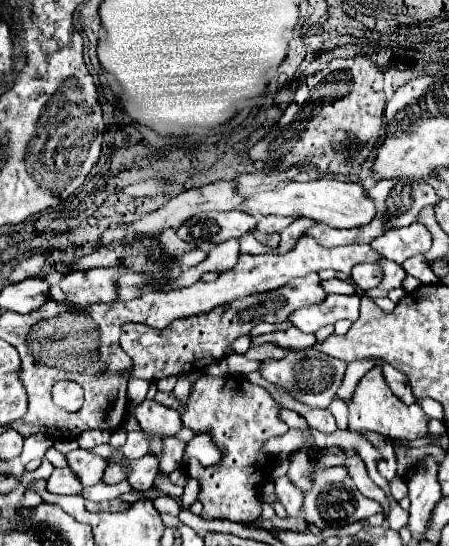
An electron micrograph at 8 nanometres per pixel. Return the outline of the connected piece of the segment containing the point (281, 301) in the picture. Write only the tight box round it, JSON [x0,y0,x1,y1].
[120,273,326,381]

